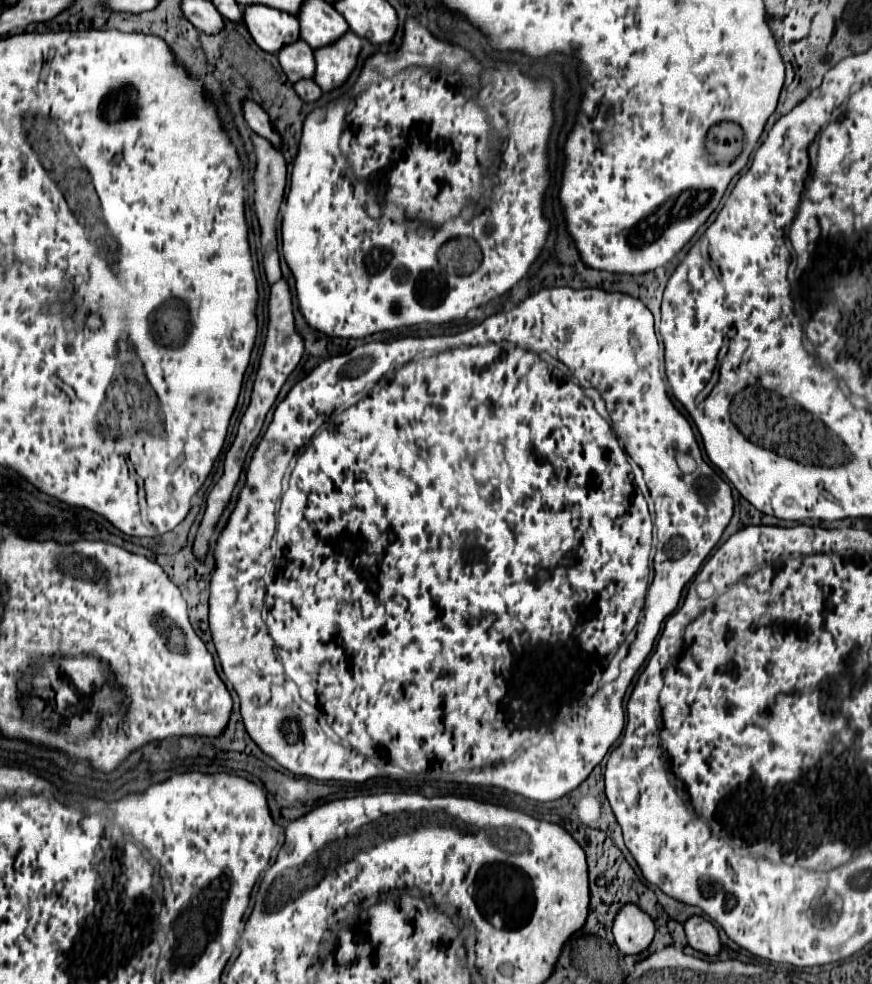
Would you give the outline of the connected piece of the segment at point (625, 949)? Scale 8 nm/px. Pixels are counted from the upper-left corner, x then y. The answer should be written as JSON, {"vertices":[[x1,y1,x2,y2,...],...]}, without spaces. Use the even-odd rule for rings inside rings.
{"vertices":[[626,903,614,917,612,927,616,947,624,955,642,953,654,939,654,921,634,903]]}

